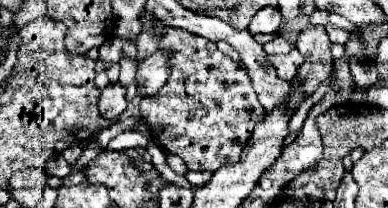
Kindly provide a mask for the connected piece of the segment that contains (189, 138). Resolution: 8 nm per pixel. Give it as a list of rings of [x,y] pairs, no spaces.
[[[176,27],[162,29],[164,31],[160,35],[158,51],[168,55],[170,77],[156,95],[140,99],[140,115],[150,129],[150,137],[164,149],[166,155],[178,155],[182,161],[186,161],[186,167],[190,171],[216,171],[218,167],[230,167],[230,163],[238,163],[238,155],[250,141],[256,123],[266,117],[266,111],[252,89],[246,69],[220,53],[216,43],[204,37]]]

